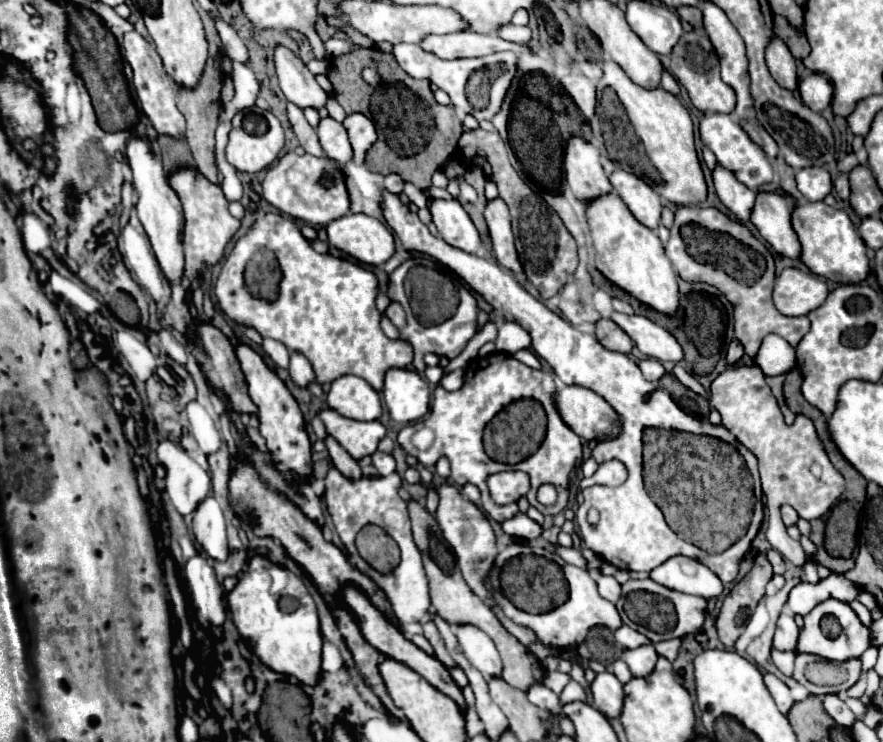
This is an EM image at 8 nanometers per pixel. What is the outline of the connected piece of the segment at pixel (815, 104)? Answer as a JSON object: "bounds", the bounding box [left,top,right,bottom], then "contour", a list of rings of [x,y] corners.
{"bounds":[798,74,832,112],"contour":[[[810,74],[806,76],[800,84],[798,84],[798,92],[802,102],[814,110],[814,112],[822,112],[830,106],[832,100],[832,86],[830,82],[822,76],[822,74]]]}

